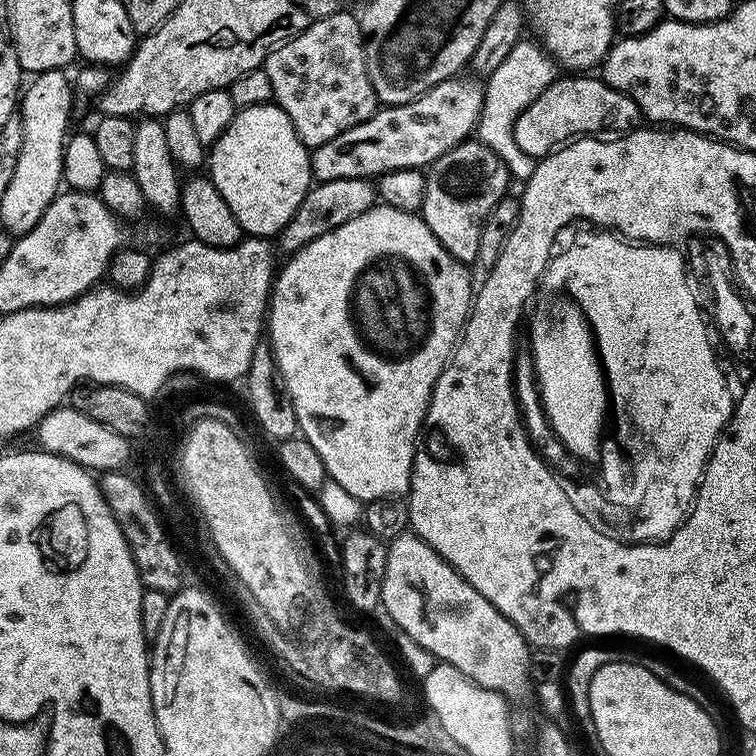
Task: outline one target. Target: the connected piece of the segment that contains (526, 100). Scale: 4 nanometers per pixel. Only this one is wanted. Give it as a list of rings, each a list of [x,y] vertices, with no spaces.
[[[521,38],[510,54],[499,63],[498,68],[486,77],[484,84],[484,105],[480,115],[479,127],[483,128],[504,128],[510,130],[516,124],[516,119],[558,78],[558,64],[556,60],[539,43],[528,38]]]

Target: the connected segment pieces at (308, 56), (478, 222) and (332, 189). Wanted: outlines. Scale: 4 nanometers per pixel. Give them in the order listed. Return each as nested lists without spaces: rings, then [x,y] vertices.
[[[347,10],[312,21],[309,28],[302,30],[297,36],[290,37],[285,44],[279,44],[264,59],[262,66],[266,70],[266,75],[270,77],[270,83],[274,86],[273,101],[288,115],[298,138],[310,150],[366,122],[378,110],[374,86],[370,86],[370,78],[366,70],[364,31],[360,29],[359,19],[355,15],[351,16]]]
[[[476,139],[463,140],[461,144],[446,150],[446,154],[442,154],[433,164],[428,165],[425,175],[424,202],[418,211],[419,215],[423,216],[426,226],[430,226],[434,238],[442,242],[445,250],[455,260],[460,260],[469,266],[476,264],[478,242],[482,238],[482,225],[486,222],[490,210],[494,210],[494,206],[498,206],[503,196],[509,195],[510,192],[507,162],[490,145]]]
[[[334,178],[313,183],[308,193],[302,198],[298,210],[294,210],[292,220],[278,233],[280,248],[284,254],[302,250],[314,238],[322,238],[331,228],[350,222],[350,218],[358,218],[366,210],[377,207],[378,197],[376,185],[368,178]]]

